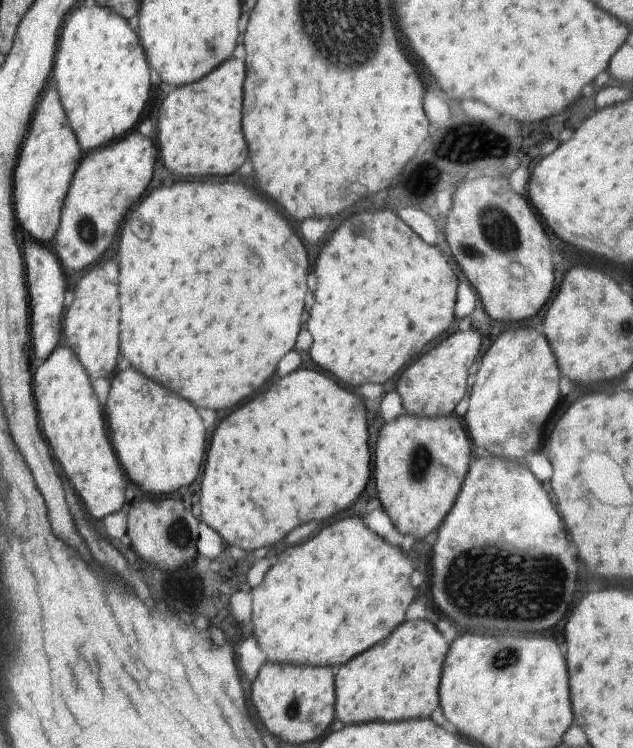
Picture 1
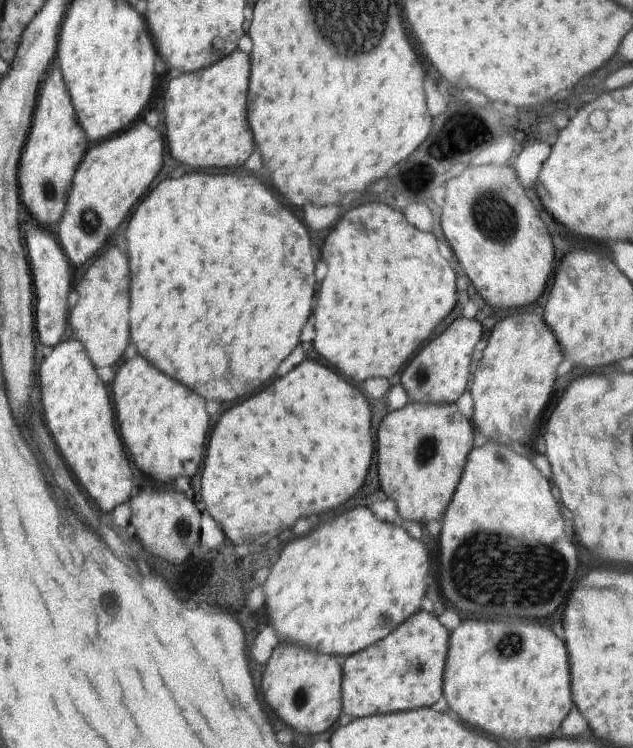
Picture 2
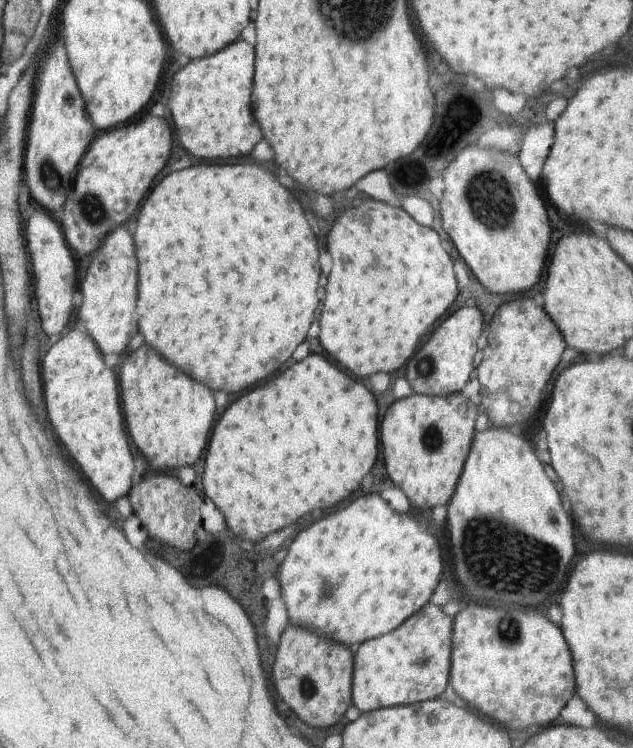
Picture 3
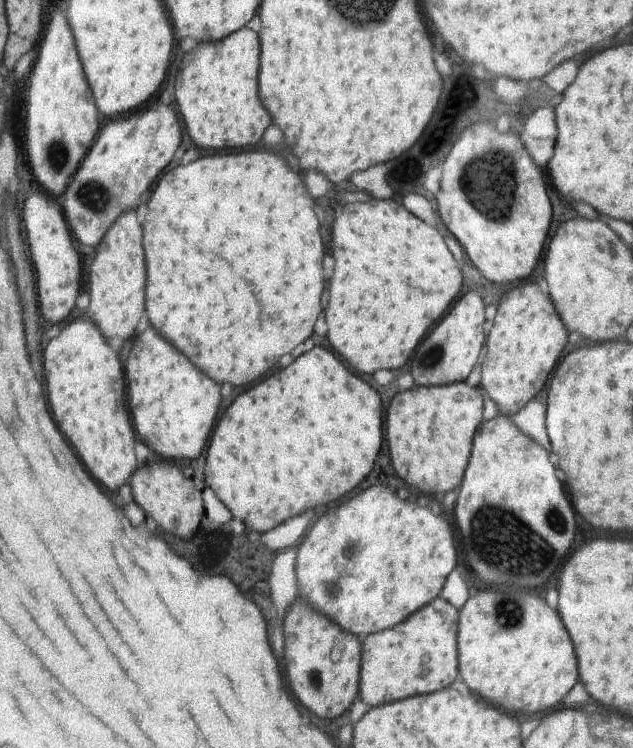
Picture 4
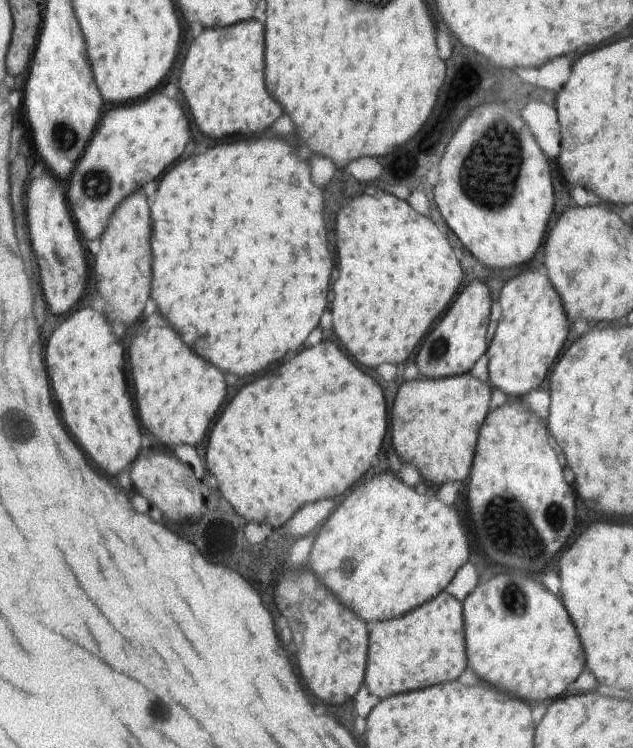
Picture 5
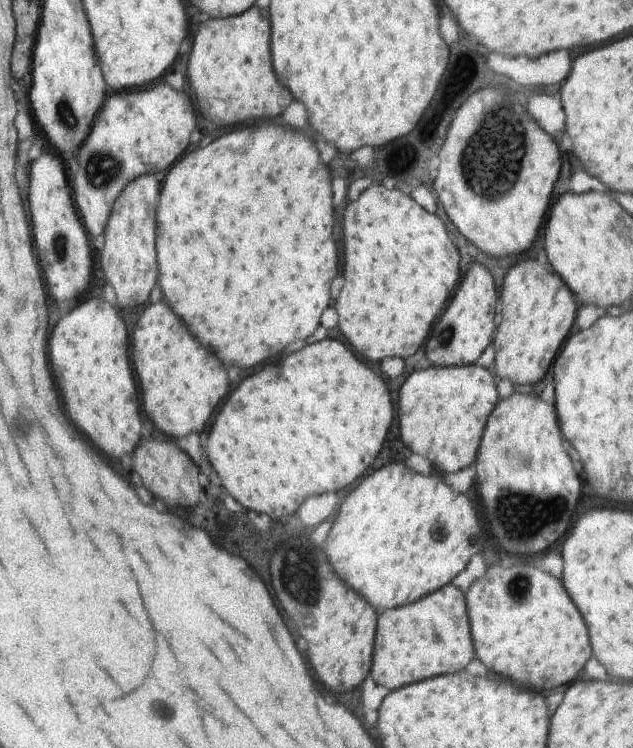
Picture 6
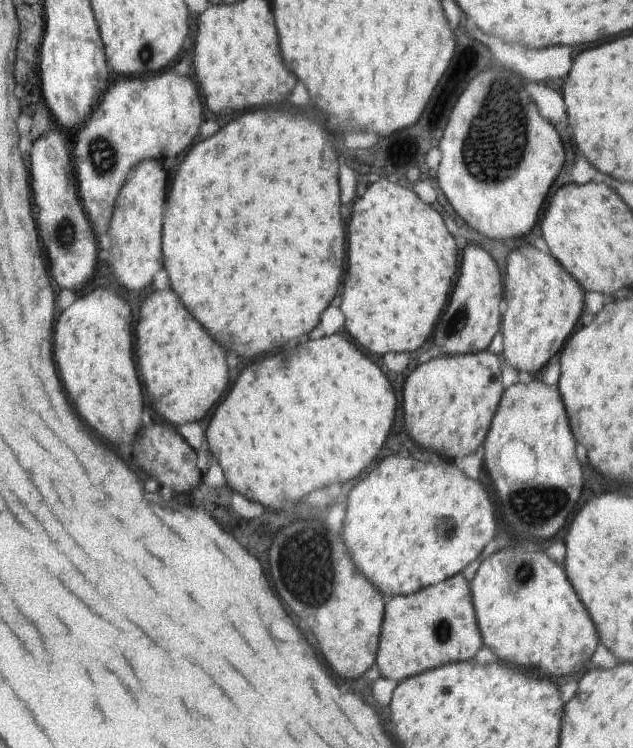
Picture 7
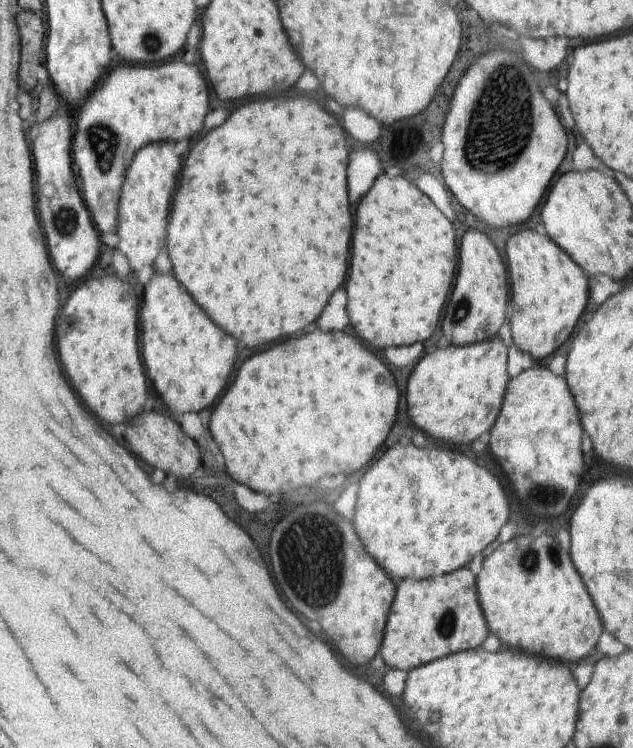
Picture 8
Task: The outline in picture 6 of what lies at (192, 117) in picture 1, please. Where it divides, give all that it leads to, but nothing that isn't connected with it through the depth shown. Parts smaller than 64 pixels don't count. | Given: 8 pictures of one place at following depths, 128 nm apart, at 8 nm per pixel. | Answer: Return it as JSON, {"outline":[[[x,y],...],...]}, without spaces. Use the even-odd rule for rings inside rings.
{"outline":[[[256,5],[240,16],[198,22],[190,53],[188,80],[198,96],[204,118],[216,126],[234,126],[244,120],[270,118],[292,102],[290,90],[278,82],[270,54],[270,21]]]}

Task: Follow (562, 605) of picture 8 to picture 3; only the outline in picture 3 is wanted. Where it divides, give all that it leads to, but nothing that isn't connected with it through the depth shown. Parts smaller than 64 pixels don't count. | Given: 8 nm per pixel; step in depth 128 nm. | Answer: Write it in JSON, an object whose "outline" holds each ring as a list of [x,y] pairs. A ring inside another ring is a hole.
{"outline":[[[466,604],[453,617],[450,686],[454,694],[468,700],[466,706],[477,710],[507,732],[526,730],[531,726],[550,726],[564,704],[576,693],[574,666],[568,644],[556,624],[544,614],[510,604],[506,608],[488,608],[480,604]]]}

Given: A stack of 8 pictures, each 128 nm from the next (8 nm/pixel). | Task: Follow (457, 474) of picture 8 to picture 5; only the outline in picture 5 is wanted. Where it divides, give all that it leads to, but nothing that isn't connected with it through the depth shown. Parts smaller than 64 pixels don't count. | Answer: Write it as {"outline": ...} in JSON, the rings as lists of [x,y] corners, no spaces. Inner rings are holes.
{"outline":[[[384,472],[383,474],[374,476],[368,482],[360,482],[359,486],[356,486],[342,503],[337,504],[334,512],[330,514],[330,518],[327,518],[326,522],[322,524],[322,527],[316,533],[316,538],[314,538],[312,543],[312,550],[310,550],[310,556],[308,556],[307,565],[314,572],[314,576],[338,598],[340,604],[344,604],[346,608],[350,608],[360,620],[364,620],[368,624],[372,620],[381,621],[400,618],[400,616],[404,616],[404,614],[408,614],[411,610],[432,600],[432,598],[445,590],[456,572],[458,572],[458,569],[468,561],[468,558],[470,558],[468,534],[466,534],[466,528],[464,528],[464,524],[462,524],[456,508],[453,505],[443,504],[436,495],[435,490],[423,488],[420,492],[416,492],[414,487],[410,488],[410,486],[407,486],[402,480],[398,480],[392,473]]]}

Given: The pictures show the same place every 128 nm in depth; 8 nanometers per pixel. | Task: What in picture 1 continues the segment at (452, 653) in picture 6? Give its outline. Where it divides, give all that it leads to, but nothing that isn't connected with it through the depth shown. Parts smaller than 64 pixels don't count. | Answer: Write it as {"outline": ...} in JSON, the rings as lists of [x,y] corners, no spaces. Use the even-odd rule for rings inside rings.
{"outline":[[[426,619],[410,622],[405,620],[388,635],[388,638],[334,669],[335,717],[345,725],[364,724],[368,720],[394,722],[431,718],[432,712],[440,704],[439,684],[448,649],[448,642],[432,622]]]}

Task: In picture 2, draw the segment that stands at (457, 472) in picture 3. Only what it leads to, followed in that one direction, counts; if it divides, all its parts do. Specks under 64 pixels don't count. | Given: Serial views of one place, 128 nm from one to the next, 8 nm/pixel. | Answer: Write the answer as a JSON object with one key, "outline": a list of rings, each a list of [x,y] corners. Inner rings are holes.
{"outline":[[[409,401],[404,408],[388,412],[382,418],[380,430],[374,434],[374,438],[378,438],[378,452],[375,456],[378,456],[380,486],[384,494],[396,503],[397,512],[404,520],[418,522],[423,527],[430,520],[443,520],[472,450],[474,430],[469,413],[460,412],[455,403],[443,405]]]}

